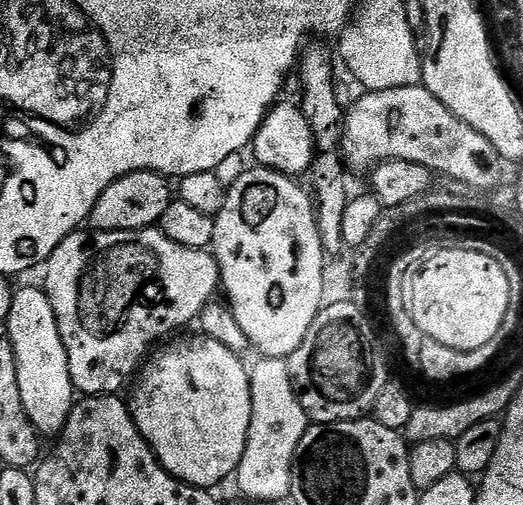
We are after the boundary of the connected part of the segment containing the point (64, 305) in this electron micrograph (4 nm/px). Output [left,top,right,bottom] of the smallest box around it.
[42,226,221,397]

